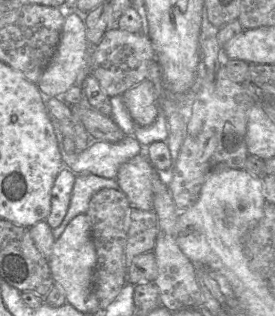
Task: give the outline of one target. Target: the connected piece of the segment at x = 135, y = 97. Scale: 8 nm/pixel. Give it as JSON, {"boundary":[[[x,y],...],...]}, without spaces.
{"boundary":[[[142,81],[125,91],[122,98],[135,124],[148,126],[155,121],[159,107],[152,82]]]}

